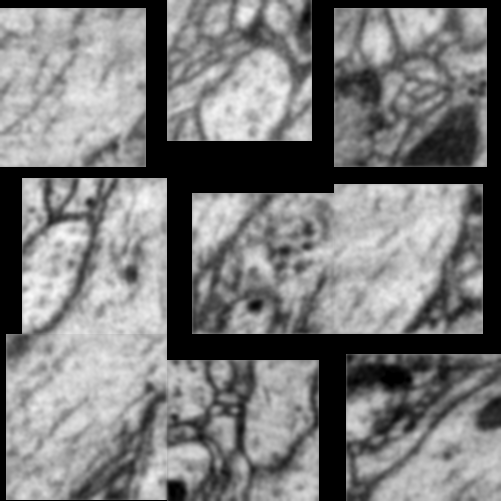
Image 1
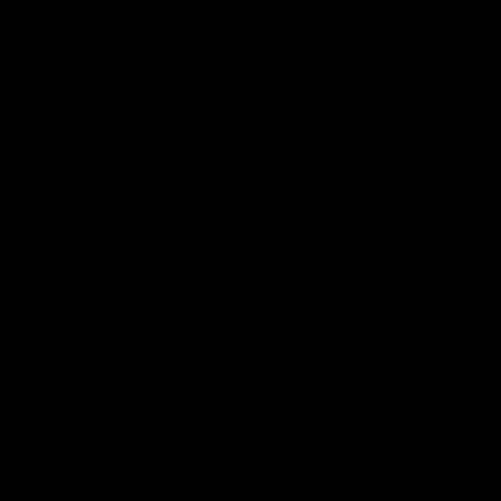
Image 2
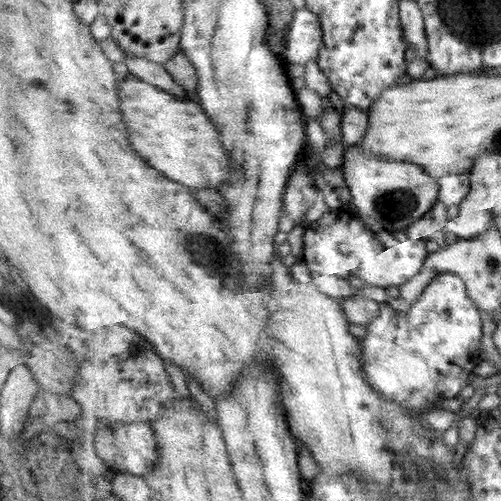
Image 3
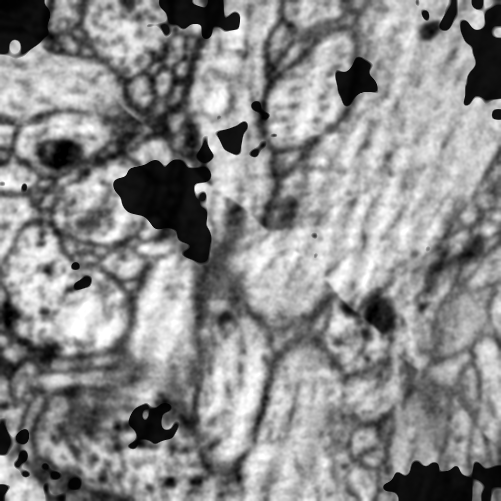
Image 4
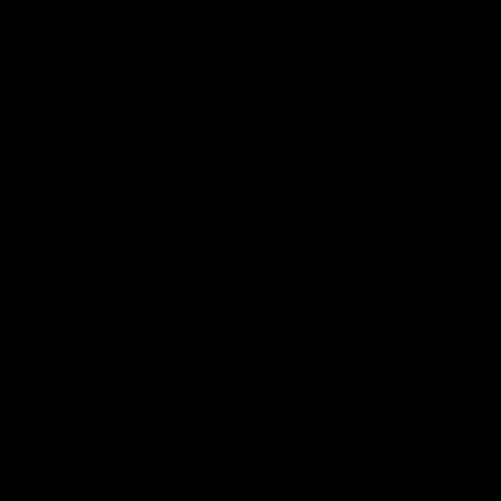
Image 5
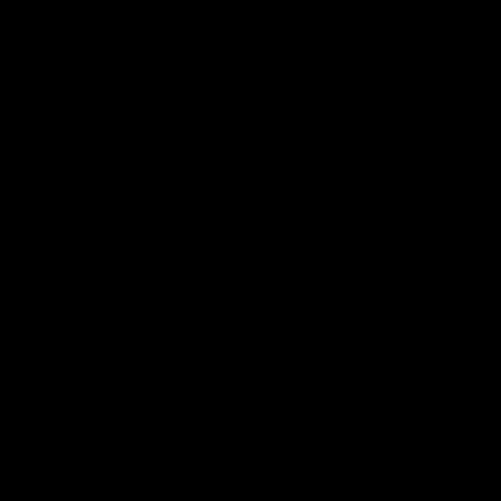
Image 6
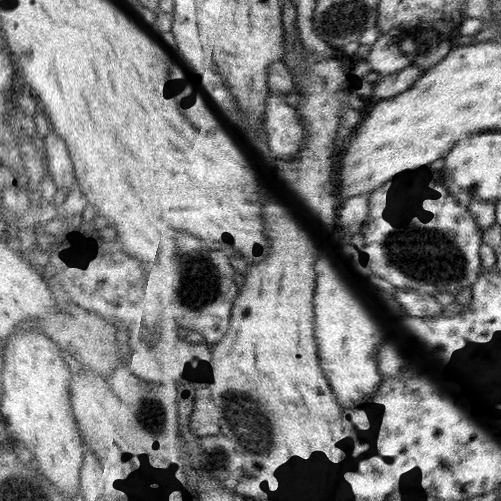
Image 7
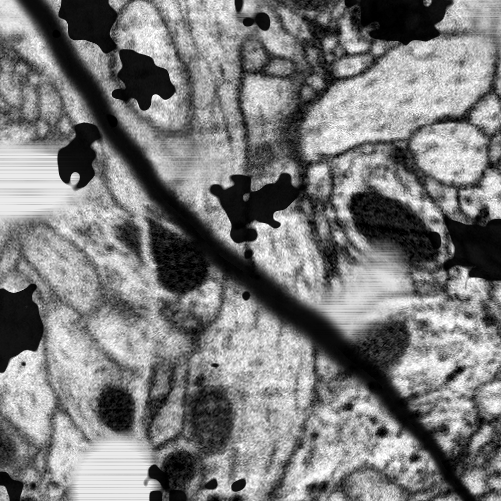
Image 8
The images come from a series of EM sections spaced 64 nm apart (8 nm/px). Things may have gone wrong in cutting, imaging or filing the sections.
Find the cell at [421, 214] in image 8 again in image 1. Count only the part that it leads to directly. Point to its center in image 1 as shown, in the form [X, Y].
[367, 405]

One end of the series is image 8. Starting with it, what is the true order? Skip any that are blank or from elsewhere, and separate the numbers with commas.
8, 7, 4, 3, 1

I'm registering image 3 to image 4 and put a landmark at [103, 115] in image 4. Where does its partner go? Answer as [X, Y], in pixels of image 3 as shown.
[360, 167]

